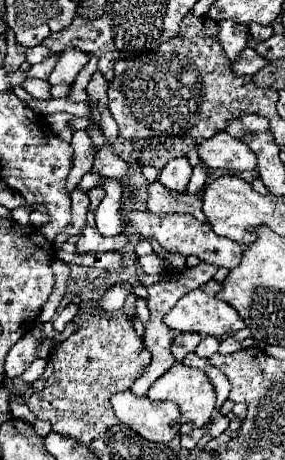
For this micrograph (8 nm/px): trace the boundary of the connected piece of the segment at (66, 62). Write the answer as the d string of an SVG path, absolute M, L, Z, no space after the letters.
M81 51L81 59L59 59L59 63L53 67L53 83L73 83L75 75L87 65L87 53Z

